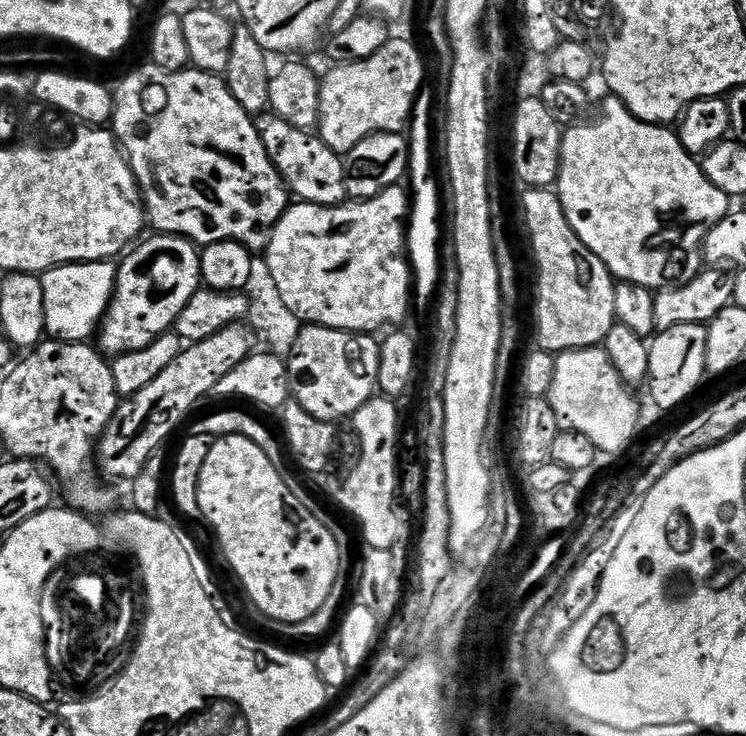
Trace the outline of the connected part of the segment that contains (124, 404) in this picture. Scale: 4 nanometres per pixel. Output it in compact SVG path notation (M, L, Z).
M248 322L226 326L202 342L188 344L185 352L178 353L176 357L173 355L157 371L161 372L157 376L155 373L142 389L133 396L121 399L114 418L110 418L98 441L99 471L109 481L135 480L142 466L146 466L150 454L158 451L159 444L187 418L188 411L207 392L215 393L216 384L257 351L256 338L258 332Z

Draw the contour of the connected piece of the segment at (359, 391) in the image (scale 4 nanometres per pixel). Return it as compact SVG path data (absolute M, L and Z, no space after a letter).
M309 324L301 327L297 340L293 342L293 350L287 357L288 390L291 399L319 420L329 422L347 421L364 403L377 395L377 380L379 378L381 341L372 334L353 334L324 328L321 324Z

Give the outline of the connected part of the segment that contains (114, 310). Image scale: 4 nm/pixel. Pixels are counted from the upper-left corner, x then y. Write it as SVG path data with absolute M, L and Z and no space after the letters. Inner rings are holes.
M152 234L146 240L137 243L121 259L117 267L115 294L97 331L97 347L110 358L147 349L163 337L160 336L163 332L171 333L178 314L186 310L186 302L190 302L202 287L201 249L197 245L185 236Z

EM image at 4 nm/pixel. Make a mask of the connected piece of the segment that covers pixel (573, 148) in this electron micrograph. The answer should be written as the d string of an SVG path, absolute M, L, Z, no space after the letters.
M608 98L608 101L600 108L600 117L597 120L585 119L583 122L576 122L563 133L560 146L560 172L557 174L554 191L560 197L562 210L578 238L591 252L598 254L602 262L611 270L617 281L626 284L637 284L646 286L653 290L659 290L669 286L679 286L693 280L702 271L702 249L704 247L704 232L720 221L730 211L730 197L710 178L706 178L701 161L691 152L687 152L682 146L679 135L671 127L659 124L647 124L638 117L621 100Z

